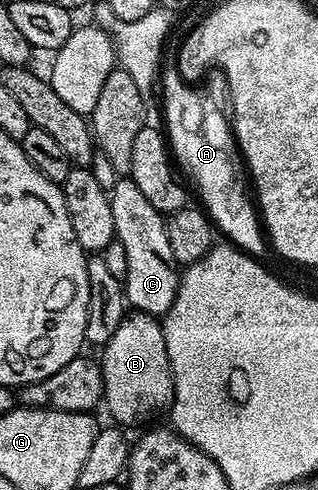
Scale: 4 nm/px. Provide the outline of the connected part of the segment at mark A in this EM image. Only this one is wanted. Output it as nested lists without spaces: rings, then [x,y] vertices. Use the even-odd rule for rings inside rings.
[[[173,46],[164,49],[163,64],[159,95],[163,98],[163,114],[167,126],[165,134],[178,167],[181,170],[183,168],[193,180],[202,200],[200,203],[212,220],[212,225],[222,235],[224,233],[224,237],[240,251],[256,258],[263,257],[269,246],[258,209],[250,191],[239,188],[235,176],[239,167],[239,151],[227,113],[230,99],[227,76],[218,70],[210,71],[202,88],[193,88],[195,86],[184,80],[178,70],[178,49]]]

